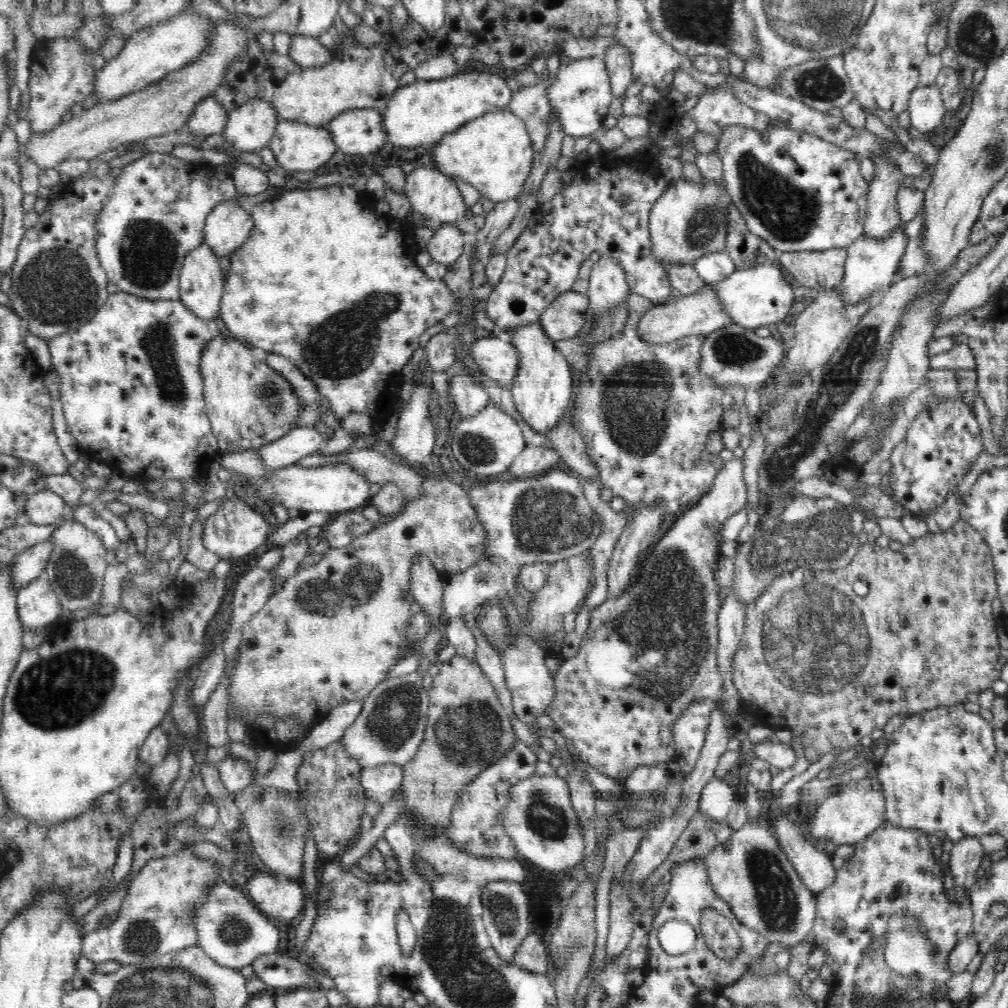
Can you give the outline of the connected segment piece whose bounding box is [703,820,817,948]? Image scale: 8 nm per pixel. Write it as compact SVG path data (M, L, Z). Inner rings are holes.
M748 820L746 824L742 825L742 828L735 830L732 832L732 836L724 842L724 844L718 844L714 850L711 850L707 855L703 858L705 860L705 865L708 869L709 879L713 889L716 891L716 894L726 900L726 902L732 907L732 912L738 920L742 922L743 925L754 929L758 934L764 936L765 940L768 940L769 944L779 943L782 946L786 946L787 948L794 948L794 946L798 946L798 944L802 944L804 940L808 939L812 934L813 922L816 916L816 896L817 893L812 892L803 882L802 879L797 875L797 871L793 867L793 864L789 861L787 854L781 849L777 838L770 830L768 823L760 820L760 822L752 822Z

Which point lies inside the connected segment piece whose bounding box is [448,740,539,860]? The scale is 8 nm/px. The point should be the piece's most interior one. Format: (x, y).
(475, 827)

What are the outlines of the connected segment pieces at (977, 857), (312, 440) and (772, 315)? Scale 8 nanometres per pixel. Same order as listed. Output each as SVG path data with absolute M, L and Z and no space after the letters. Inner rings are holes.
M966 836L960 842L953 843L949 854L949 875L954 878L955 886L966 892L970 891L981 873L979 866L985 855L979 837Z
M313 426L294 427L274 442L257 448L260 459L268 469L276 470L297 465L302 458L324 447L324 436Z
M758 264L752 268L735 269L724 280L716 284L704 284L702 287L712 287L720 299L722 309L732 317L732 322L747 329L782 323L795 302L795 284L788 278L786 270L778 264Z

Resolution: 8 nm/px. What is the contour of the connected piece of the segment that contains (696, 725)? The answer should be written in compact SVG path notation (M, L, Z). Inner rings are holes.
M710 699L694 701L672 724L672 740L676 751L674 761L686 774L694 770L704 747L710 714L715 704L716 702Z

